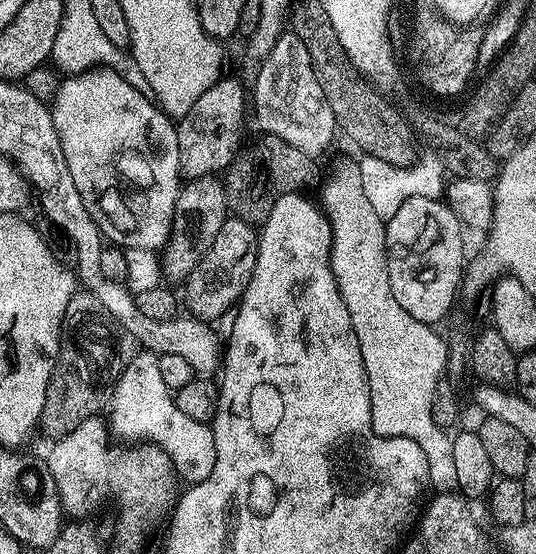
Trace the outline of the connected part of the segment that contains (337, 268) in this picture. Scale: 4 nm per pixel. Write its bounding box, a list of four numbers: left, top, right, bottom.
[324,163,457,492]

